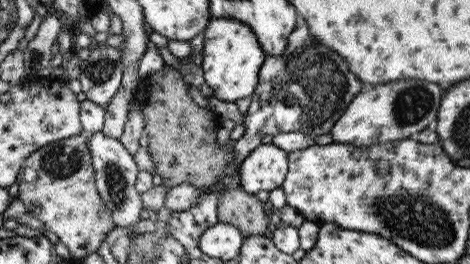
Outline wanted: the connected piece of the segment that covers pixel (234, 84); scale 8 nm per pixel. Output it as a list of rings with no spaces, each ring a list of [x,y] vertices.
[[[230,18],[212,20],[206,28],[201,53],[203,77],[205,83],[214,90],[213,96],[230,102],[252,96],[266,54],[250,25]]]

